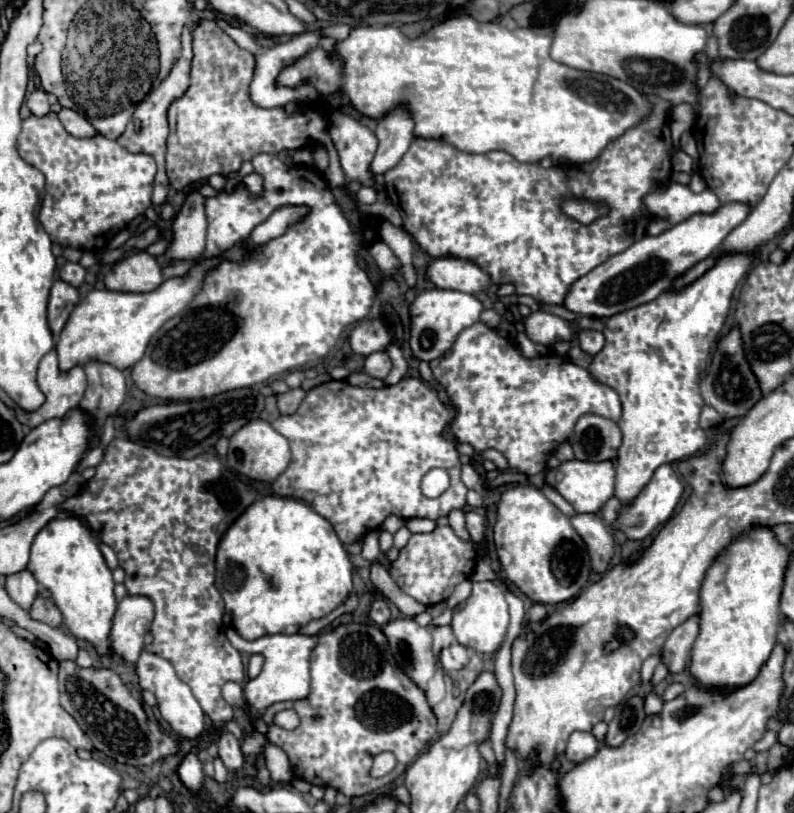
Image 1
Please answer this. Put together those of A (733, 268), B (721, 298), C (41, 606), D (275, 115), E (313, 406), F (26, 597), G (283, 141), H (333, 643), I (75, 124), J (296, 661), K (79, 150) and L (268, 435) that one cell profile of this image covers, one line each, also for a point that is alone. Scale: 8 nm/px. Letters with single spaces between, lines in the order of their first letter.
A B
C
D G
E
F
H
I
J
K
L

